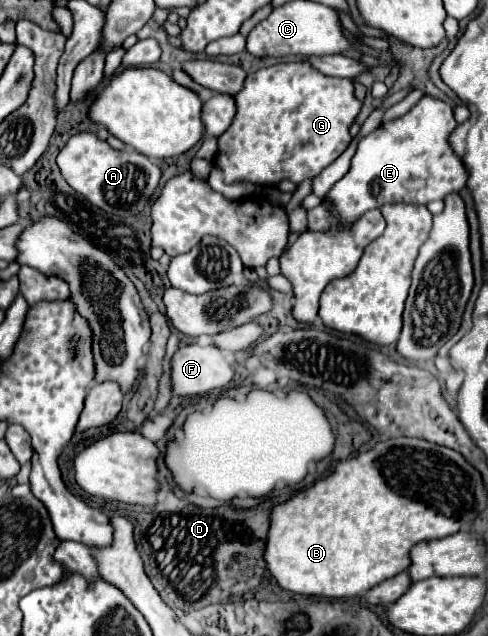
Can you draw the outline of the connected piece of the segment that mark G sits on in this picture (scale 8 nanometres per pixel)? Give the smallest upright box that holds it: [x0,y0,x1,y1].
[215,62,361,186]

